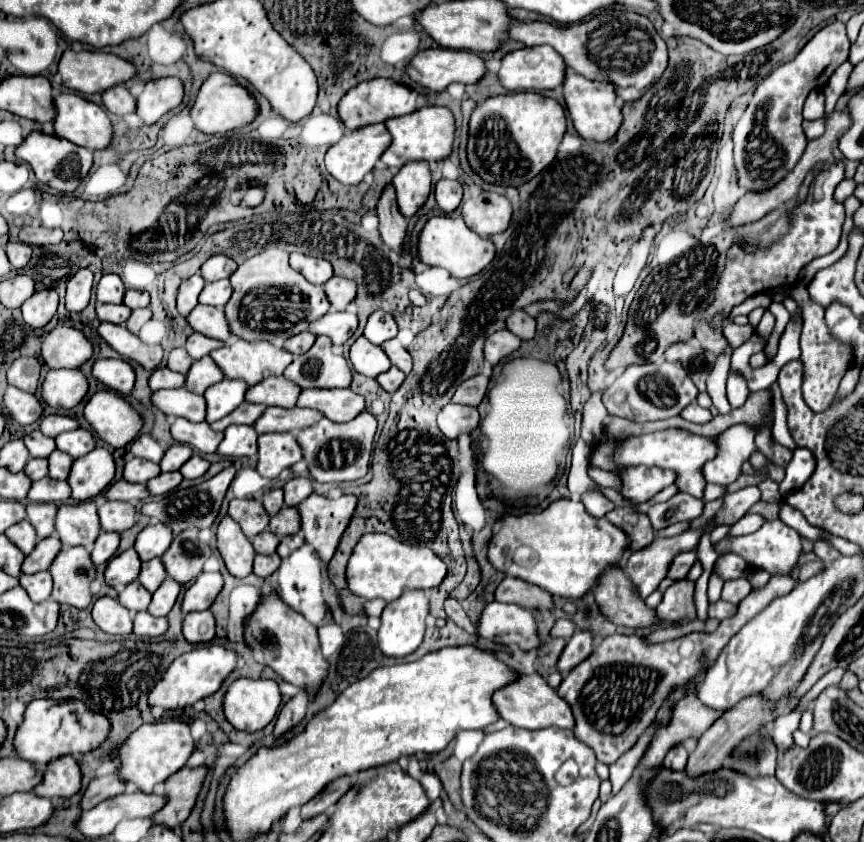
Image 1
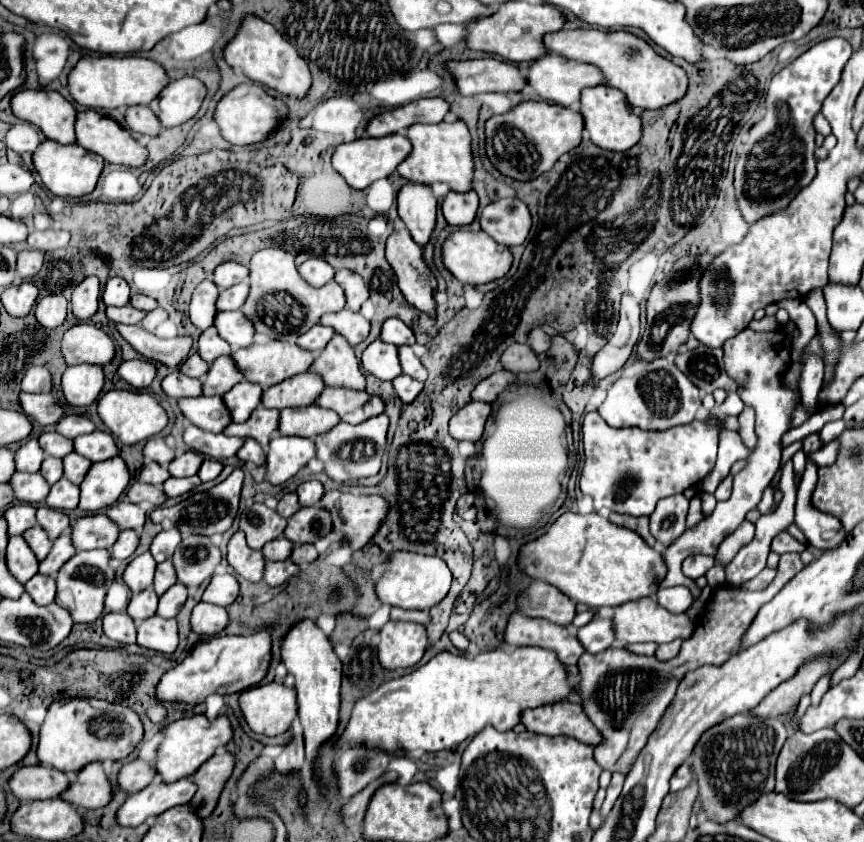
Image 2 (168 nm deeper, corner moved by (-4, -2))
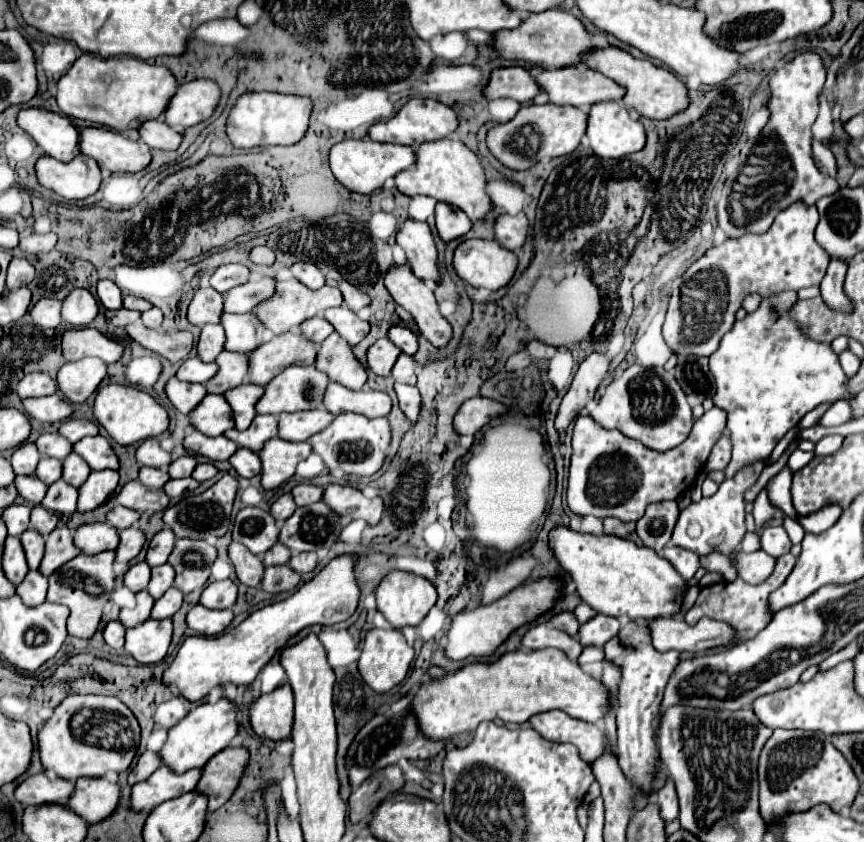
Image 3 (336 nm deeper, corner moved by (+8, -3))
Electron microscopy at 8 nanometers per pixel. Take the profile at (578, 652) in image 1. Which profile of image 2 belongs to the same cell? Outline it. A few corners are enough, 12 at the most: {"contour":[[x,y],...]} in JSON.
{"contour":[[594,618],[578,630],[586,652],[604,652],[616,640],[612,620]]}

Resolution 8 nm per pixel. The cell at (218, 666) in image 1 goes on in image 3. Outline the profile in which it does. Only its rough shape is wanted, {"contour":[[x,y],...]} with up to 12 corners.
{"contour":[[354,557],[222,635],[190,635],[164,671],[188,701],[250,685],[288,637],[346,621]]}

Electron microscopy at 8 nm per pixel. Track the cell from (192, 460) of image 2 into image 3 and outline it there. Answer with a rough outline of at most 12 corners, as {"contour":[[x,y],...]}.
{"contour":[[178,457],[170,463],[170,477],[190,477],[196,457]]}

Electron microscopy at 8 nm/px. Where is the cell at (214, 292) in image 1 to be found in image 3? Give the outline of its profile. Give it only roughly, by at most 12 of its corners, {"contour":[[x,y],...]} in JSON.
{"contour":[[274,279],[248,281],[224,295],[226,313],[248,313],[274,293]]}

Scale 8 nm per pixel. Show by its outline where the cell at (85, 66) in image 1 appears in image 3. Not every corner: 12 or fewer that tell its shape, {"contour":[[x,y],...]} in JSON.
{"contour":[[82,55],[60,77],[68,117],[122,131],[178,83],[134,57]]}

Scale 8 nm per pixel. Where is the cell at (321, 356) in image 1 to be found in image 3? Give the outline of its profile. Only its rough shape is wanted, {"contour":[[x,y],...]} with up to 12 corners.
{"contour":[[338,333],[324,339],[314,365],[330,381],[360,391],[364,367]]}

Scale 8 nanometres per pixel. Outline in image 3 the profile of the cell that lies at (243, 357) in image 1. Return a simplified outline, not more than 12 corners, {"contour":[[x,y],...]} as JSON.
{"contour":[[298,331],[248,353],[248,381],[264,387],[290,365],[314,365],[318,345]]}

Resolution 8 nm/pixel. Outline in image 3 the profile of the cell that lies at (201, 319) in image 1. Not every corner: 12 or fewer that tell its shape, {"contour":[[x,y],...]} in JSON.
{"contour":[[224,313],[224,349],[248,353],[264,341],[254,313]]}

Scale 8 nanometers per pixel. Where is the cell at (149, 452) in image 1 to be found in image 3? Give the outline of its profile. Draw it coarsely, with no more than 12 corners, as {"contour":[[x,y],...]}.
{"contour":[[152,437],[136,449],[138,465],[166,469],[172,463],[168,451]]}

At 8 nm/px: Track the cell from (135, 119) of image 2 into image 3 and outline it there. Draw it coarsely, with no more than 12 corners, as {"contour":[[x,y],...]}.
{"contour":[[164,121],[138,127],[138,139],[150,149],[174,151],[182,137]]}

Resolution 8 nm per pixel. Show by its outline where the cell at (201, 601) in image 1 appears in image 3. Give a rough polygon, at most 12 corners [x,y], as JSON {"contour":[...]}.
{"contour":[[230,579],[204,587],[200,605],[230,609],[238,589]]}

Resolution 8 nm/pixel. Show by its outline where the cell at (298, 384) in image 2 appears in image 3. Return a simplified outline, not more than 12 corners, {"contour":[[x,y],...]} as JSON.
{"contour":[[316,367],[276,375],[258,413],[322,407],[328,375]]}

